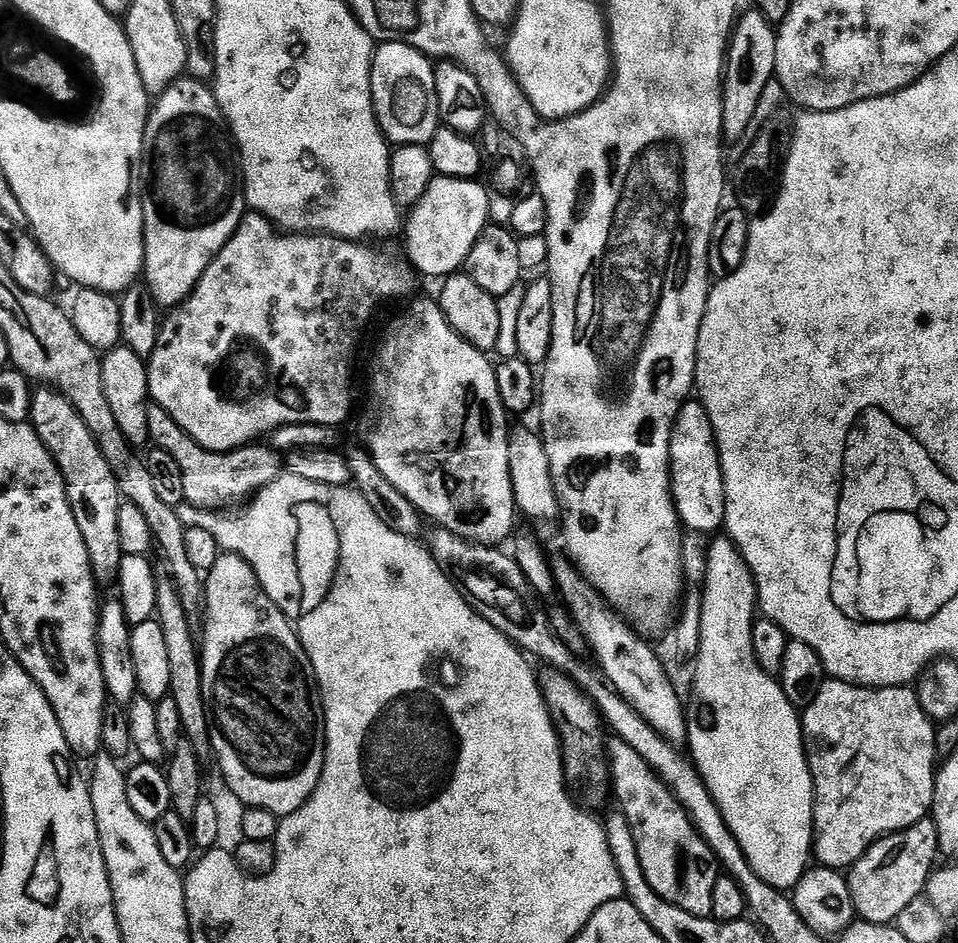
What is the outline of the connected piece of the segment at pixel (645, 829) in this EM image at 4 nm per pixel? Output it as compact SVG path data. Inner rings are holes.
M621 747L610 756L615 799L620 799L619 811L630 822L634 834L638 862L646 882L660 897L686 914L711 917L714 906L714 882L722 868L707 842L699 835L675 794L657 776L647 760L634 750Z

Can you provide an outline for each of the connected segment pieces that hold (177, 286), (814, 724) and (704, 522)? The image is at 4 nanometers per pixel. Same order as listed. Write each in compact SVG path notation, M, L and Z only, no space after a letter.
M181 78L167 88L166 91L151 105L148 113L148 125L144 127L144 155L142 157L142 199L144 201L144 270L142 280L148 283L152 296L157 300L155 303L161 309L171 310L180 307L196 288L196 283L202 278L204 271L210 266L210 262L230 242L230 238L238 230L241 220L246 215L244 202L244 165L240 162L240 150L236 147L236 141L232 138L232 129L229 128L227 120L224 119L224 112L216 101L215 91L207 83L191 78Z
M825 679L818 690L814 702L803 709L802 727L804 729L804 752L808 756L808 769L812 771L812 787L816 801L812 807L812 831L814 833L814 856L823 867L837 870L851 869L866 854L871 844L875 844L881 836L889 836L892 832L901 832L925 819L932 811L932 799L936 789L938 757L936 754L937 725L922 710L915 691L911 687L899 688L861 688L858 684L847 684L841 680Z
M699 399L685 400L678 410L676 421L672 423L668 470L672 473L672 501L676 503L681 525L688 530L719 533L724 526L724 475L720 469L720 452L716 448L716 435L712 429L710 414Z

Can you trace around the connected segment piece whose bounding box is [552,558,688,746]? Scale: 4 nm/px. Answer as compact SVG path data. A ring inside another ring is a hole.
M555 559L552 575L555 578L557 593L568 606L567 611L573 623L579 628L587 647L592 648L600 659L600 670L607 683L667 743L675 746L687 745L688 719L685 703L682 702L663 664L650 648L651 643L632 629L613 609L608 608L604 597L581 576L570 560Z

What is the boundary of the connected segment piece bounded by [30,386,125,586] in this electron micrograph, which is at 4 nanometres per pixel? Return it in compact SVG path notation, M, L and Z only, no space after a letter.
M46 386L39 390L41 392L37 391L32 397L30 423L62 474L78 530L82 530L82 538L90 554L97 585L115 585L125 556L122 542L118 538L118 510L122 497L116 473L107 464L98 442L76 412L75 406L56 390Z

